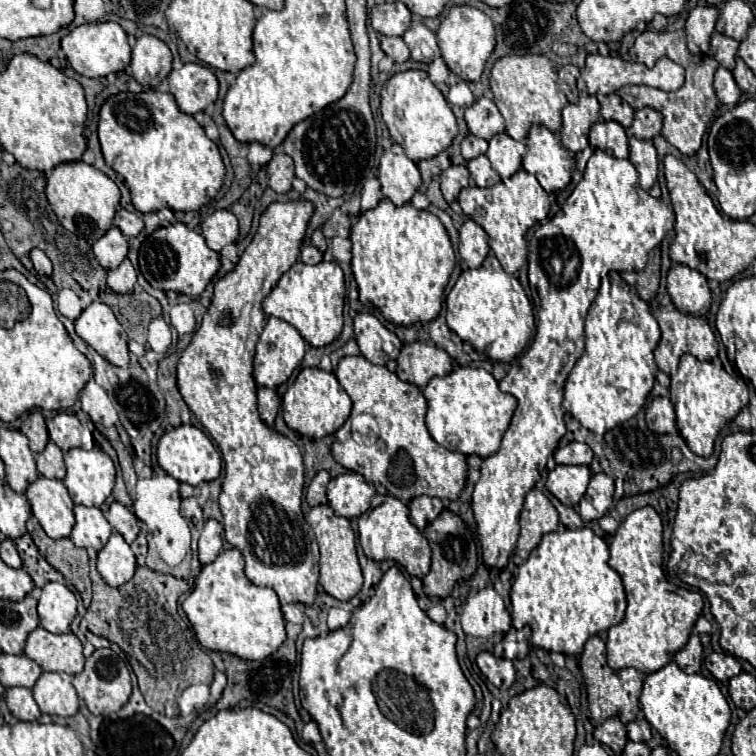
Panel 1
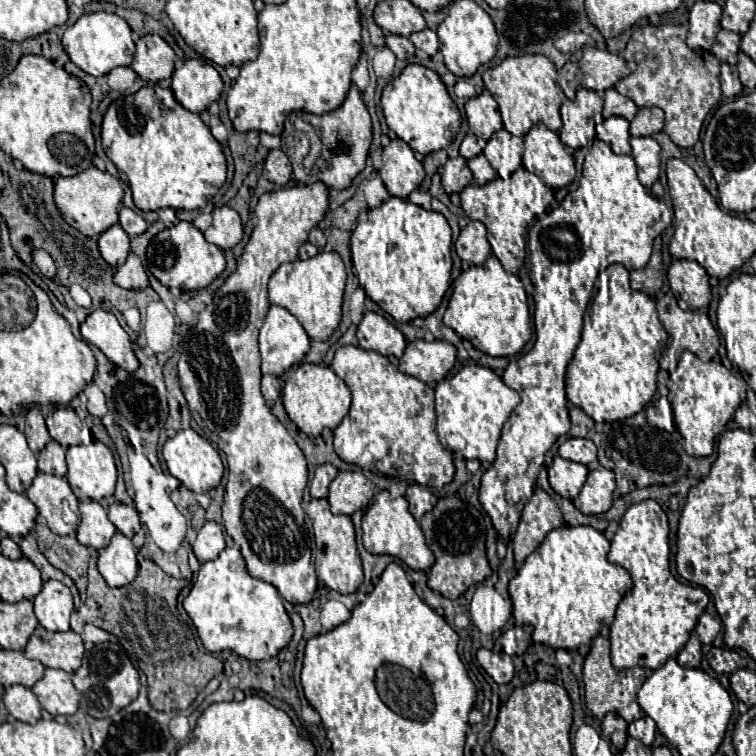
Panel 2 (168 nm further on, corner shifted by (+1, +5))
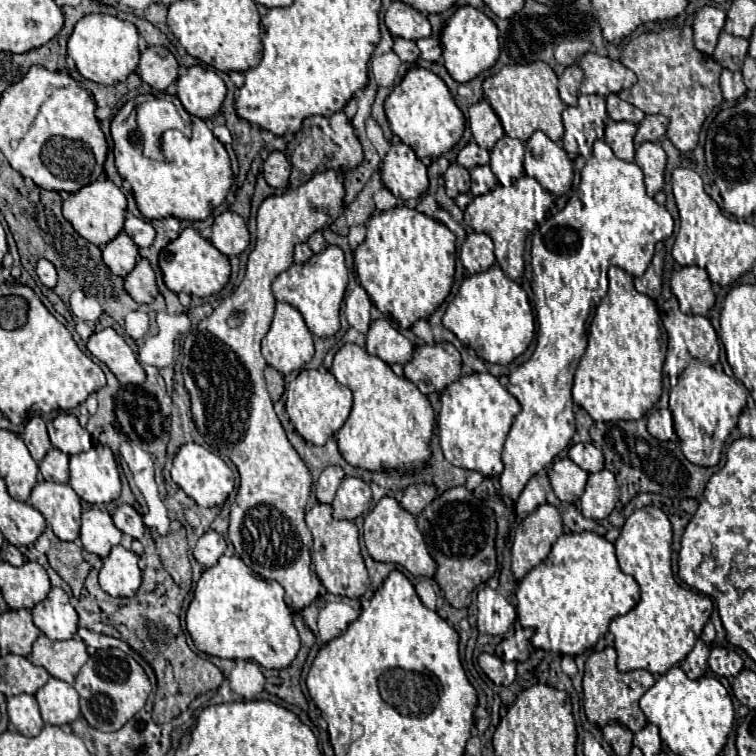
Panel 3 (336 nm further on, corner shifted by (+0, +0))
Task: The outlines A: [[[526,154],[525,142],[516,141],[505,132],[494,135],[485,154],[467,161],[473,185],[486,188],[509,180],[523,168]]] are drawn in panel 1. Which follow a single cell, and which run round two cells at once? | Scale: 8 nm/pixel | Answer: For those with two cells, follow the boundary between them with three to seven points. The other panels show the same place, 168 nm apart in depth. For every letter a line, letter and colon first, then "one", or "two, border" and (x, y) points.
A: two, border (485, 153), (493, 170), (502, 180)

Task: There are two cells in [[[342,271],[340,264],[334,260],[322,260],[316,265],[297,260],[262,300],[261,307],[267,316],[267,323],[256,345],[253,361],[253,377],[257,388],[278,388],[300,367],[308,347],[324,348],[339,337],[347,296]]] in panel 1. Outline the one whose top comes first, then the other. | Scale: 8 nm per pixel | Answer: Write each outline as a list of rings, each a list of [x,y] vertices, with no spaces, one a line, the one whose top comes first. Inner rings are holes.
[[[297,260],[282,274],[278,284],[265,299],[261,307],[266,316],[278,317],[297,329],[308,347],[325,347],[339,337],[343,325],[343,313],[347,287],[340,264],[324,261],[308,265]]]
[[[267,316],[267,323],[256,345],[253,361],[253,377],[257,388],[269,387],[269,389],[275,389],[282,385],[282,383],[287,382],[292,372],[297,367],[300,367],[307,349],[308,346],[305,339],[302,338],[302,335],[298,333],[293,325],[278,319],[278,317]]]

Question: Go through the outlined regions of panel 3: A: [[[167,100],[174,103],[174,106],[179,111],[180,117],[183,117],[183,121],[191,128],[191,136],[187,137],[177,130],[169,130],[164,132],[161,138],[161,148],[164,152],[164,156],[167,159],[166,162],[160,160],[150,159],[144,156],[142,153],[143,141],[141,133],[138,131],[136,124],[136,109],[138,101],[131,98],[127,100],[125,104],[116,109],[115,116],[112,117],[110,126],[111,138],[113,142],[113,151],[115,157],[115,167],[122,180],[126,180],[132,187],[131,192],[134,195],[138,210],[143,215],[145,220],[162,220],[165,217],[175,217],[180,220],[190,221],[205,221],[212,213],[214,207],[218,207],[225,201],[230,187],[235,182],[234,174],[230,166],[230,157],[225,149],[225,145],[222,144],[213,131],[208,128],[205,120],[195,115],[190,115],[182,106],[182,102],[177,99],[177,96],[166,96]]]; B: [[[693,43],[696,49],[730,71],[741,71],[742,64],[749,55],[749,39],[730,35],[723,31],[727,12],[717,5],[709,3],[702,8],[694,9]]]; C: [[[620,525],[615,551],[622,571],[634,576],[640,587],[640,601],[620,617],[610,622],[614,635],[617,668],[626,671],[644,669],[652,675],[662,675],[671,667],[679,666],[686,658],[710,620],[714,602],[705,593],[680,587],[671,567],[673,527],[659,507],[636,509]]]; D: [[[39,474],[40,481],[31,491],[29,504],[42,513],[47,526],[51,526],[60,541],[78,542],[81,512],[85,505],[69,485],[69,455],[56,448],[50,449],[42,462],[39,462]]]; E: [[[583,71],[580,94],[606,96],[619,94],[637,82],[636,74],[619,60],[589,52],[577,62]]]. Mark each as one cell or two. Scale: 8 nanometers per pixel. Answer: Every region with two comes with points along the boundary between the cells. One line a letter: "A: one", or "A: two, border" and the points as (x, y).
A: one
B: two, border (722, 29), (719, 32), (711, 56)
C: one
D: two, border (40, 479), (54, 482), (68, 483)
E: one

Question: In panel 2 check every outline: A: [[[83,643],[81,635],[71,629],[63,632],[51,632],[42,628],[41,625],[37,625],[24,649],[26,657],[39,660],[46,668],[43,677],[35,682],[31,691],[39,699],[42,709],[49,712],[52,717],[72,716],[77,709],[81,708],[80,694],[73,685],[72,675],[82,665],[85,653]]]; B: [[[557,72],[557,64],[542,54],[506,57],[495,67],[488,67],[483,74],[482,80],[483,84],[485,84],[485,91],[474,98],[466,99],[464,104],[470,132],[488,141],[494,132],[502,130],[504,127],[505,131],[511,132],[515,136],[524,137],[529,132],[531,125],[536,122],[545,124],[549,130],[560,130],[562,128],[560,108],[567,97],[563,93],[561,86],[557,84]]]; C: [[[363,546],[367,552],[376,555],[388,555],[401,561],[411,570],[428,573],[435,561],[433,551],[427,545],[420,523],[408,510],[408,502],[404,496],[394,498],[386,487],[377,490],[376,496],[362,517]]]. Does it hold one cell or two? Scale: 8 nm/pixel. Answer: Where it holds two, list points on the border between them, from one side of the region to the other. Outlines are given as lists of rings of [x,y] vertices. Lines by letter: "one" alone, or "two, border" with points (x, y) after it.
A: two, border (46, 668), (64, 669), (71, 675)
B: two, border (485, 90), (490, 93), (496, 102), (504, 126)
C: one

